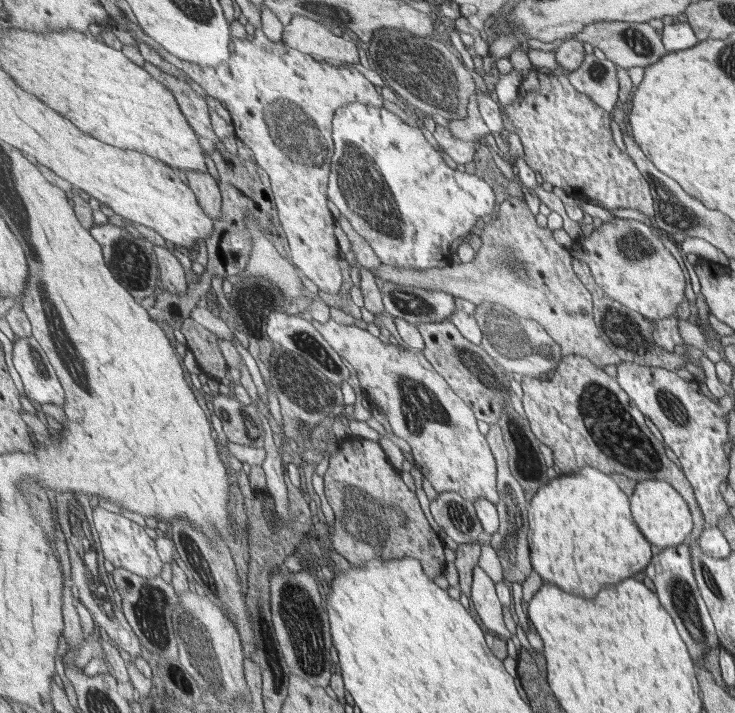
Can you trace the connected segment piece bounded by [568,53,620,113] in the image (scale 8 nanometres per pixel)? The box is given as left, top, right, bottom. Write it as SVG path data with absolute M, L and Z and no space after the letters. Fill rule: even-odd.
M594 53L588 54L582 67L572 71L568 77L576 88L591 96L611 113L620 98L617 66L608 56L602 60Z

